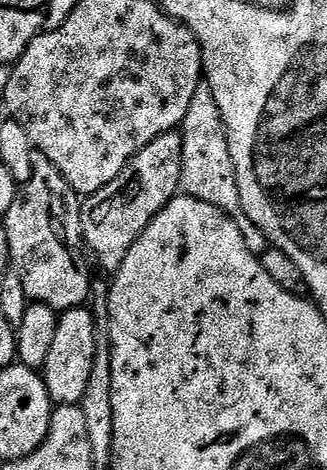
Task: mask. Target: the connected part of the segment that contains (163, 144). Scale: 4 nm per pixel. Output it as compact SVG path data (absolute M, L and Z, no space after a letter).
M173 131L150 143L102 191L91 194L83 202L84 240L91 256L109 275L122 267L126 255L134 247L146 227L177 196L184 162L185 138Z

